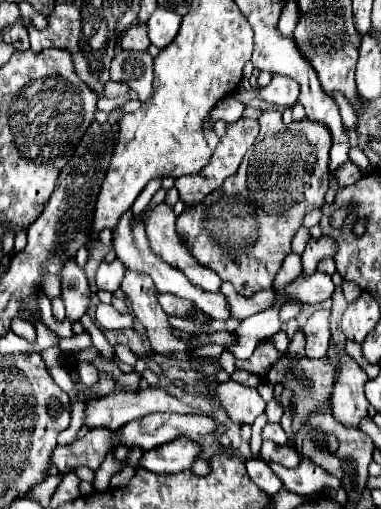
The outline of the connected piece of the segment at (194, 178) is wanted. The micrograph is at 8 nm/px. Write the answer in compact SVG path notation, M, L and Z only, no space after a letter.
M240 118L240 120L236 120L236 122L232 122L232 124L226 126L226 134L220 138L220 142L218 142L218 146L216 146L216 150L214 150L212 160L208 162L208 166L202 168L196 174L181 176L175 179L174 187L180 192L180 200L184 202L184 206L192 206L194 208L194 206L202 204L206 200L206 196L212 194L214 190L218 190L228 176L236 174L236 170L238 170L238 166L240 166L246 150L256 140L258 130L260 130L258 120L250 120L250 118Z

